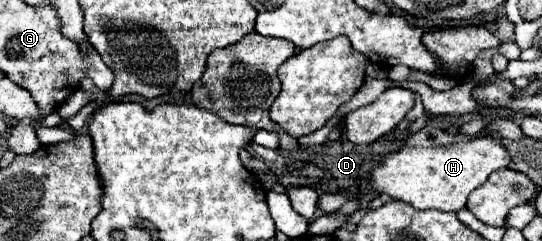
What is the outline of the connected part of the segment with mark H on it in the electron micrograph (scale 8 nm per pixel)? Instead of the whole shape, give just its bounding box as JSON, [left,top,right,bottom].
[368,136,510,212]

